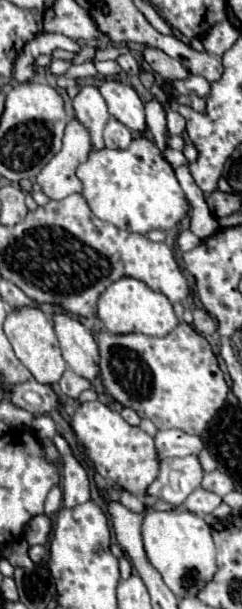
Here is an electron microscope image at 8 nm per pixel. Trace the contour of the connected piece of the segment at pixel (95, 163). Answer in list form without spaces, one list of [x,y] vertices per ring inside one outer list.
[[[138,134],[126,150],[90,150],[86,162],[78,166],[76,174],[84,184],[82,196],[94,216],[112,222],[120,230],[138,234],[150,230],[168,232],[188,216],[190,206],[174,168],[148,134]]]

